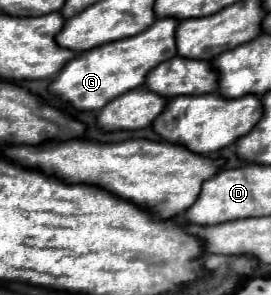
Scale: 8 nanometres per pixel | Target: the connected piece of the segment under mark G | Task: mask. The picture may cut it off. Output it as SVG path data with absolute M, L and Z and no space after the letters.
M157 18L153 26L137 36L117 40L113 44L103 44L101 48L93 48L89 52L81 52L61 70L57 80L53 80L53 84L49 86L51 94L55 94L63 102L69 102L77 110L101 110L105 104L125 94L127 90L143 86L145 76L157 64L177 56L177 26L177 18Z

